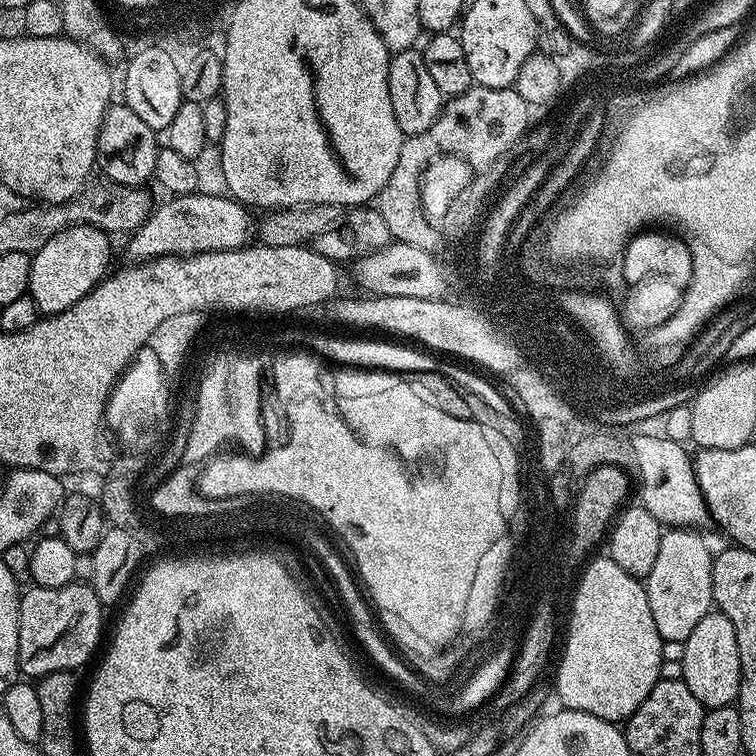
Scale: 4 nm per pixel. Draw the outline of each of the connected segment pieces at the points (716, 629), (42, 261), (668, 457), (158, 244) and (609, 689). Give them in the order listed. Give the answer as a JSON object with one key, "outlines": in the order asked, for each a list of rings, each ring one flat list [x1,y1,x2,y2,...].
{"outlines":[[[713,610,694,626,690,638,683,642,684,653,680,659,682,679,694,698,705,709,735,705,740,694,740,655,738,654,738,634,734,634,734,622,719,610]],[[79,224,62,230,32,256,28,290,41,313,61,312,78,302,91,288,96,287,109,271,112,244,109,233,89,224]],[[636,434,636,452,640,459,641,472,644,472,643,479,638,483,640,489,639,503,661,526,673,528,690,528,693,530,703,529,704,523,709,523,708,507,702,498,702,490,696,481,696,466,693,457,676,440,667,440,664,436,646,436]],[[197,190,191,195,173,195,165,204,157,203,152,213,142,222,135,232,127,237,128,260,143,262,154,260,157,256,197,256,203,252,221,252,245,247,249,243,248,231,253,231,254,220,248,217,249,209,238,200,233,200,227,194,207,196,203,190]],[[607,554,590,562,585,572,570,624,568,651,559,657,554,692,565,709,624,722,661,679,664,641,650,614,648,589,637,577,626,574]]]}

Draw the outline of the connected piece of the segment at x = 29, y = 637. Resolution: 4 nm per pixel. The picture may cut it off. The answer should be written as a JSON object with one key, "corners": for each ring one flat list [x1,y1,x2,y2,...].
{"corners":[[73,582,57,588,32,586,29,589,20,598,20,672,28,678,39,678,51,672,72,672,82,667,91,658,104,624,105,609,91,583]]}

